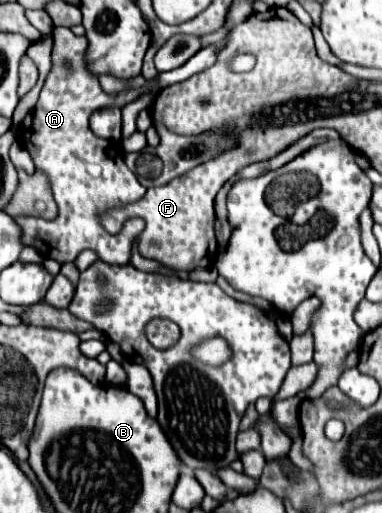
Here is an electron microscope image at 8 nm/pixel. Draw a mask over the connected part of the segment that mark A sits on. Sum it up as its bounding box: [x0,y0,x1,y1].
[16,28,160,264]

